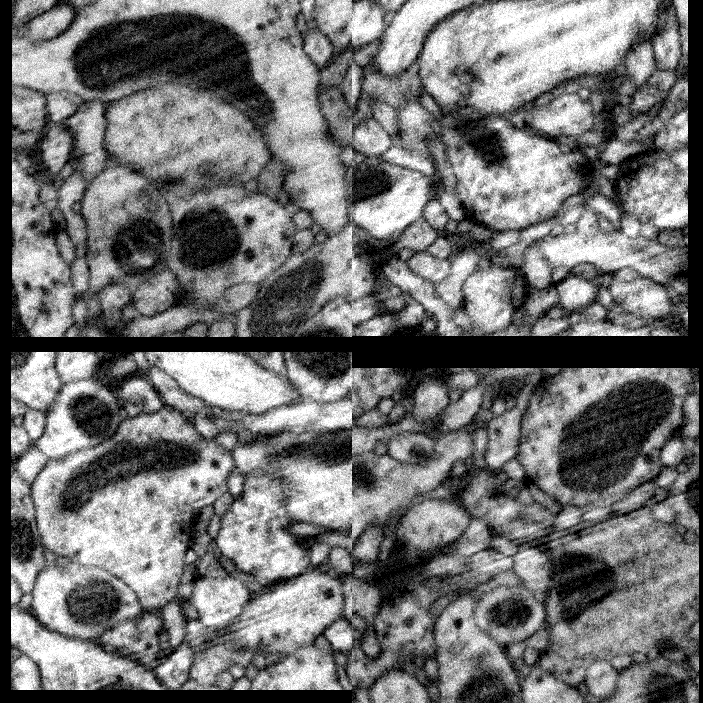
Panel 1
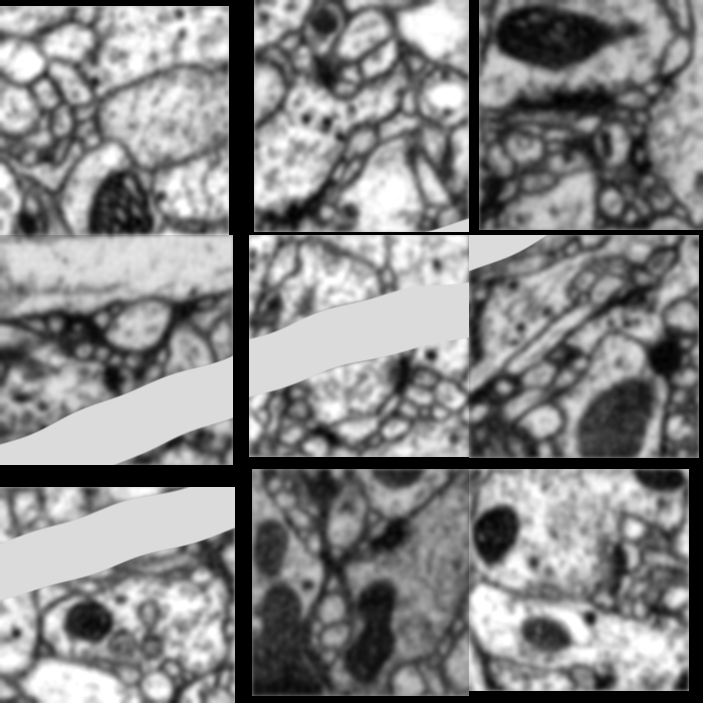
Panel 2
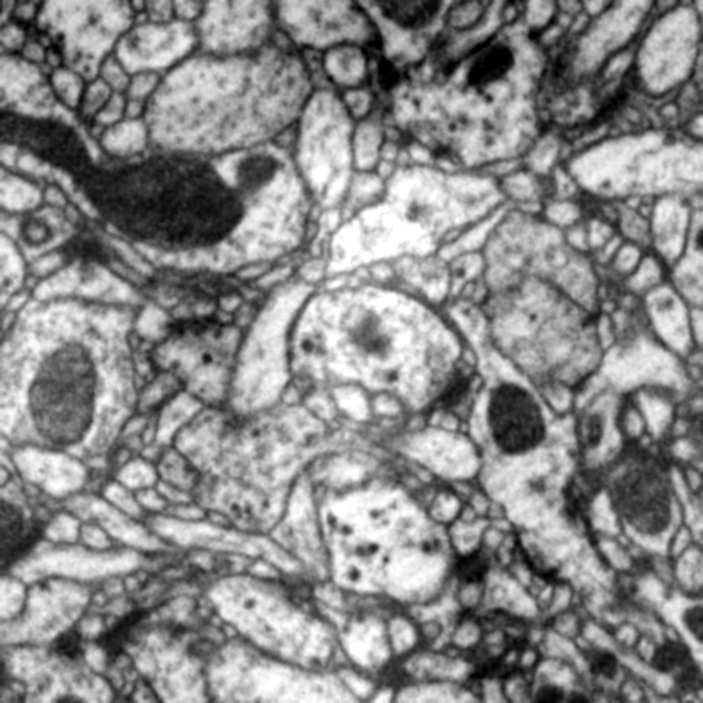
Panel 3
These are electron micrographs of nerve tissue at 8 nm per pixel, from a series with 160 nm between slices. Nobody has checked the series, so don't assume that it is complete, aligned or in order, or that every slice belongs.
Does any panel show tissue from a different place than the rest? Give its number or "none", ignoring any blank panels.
none

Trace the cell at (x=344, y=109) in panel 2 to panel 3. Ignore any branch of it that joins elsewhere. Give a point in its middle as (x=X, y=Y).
(x=190, y=215)

